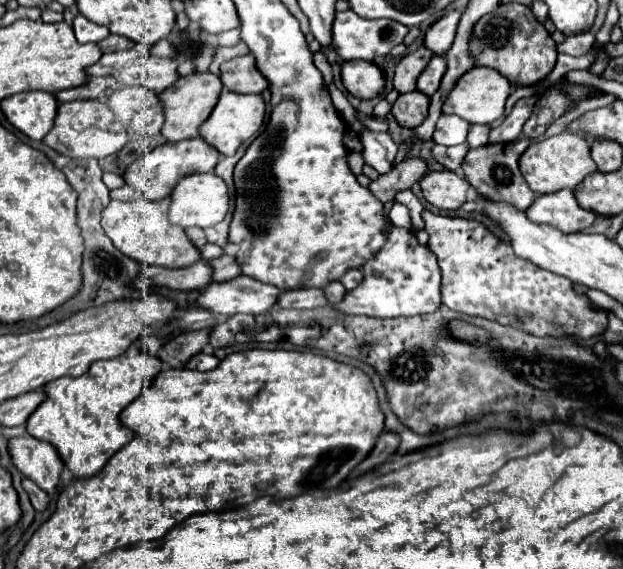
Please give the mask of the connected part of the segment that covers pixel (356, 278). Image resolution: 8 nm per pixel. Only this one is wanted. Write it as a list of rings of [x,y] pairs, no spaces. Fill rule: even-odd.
[[[350,269],[340,279],[340,283],[346,287],[346,291],[352,291],[360,281],[362,281],[362,271],[360,269]]]

